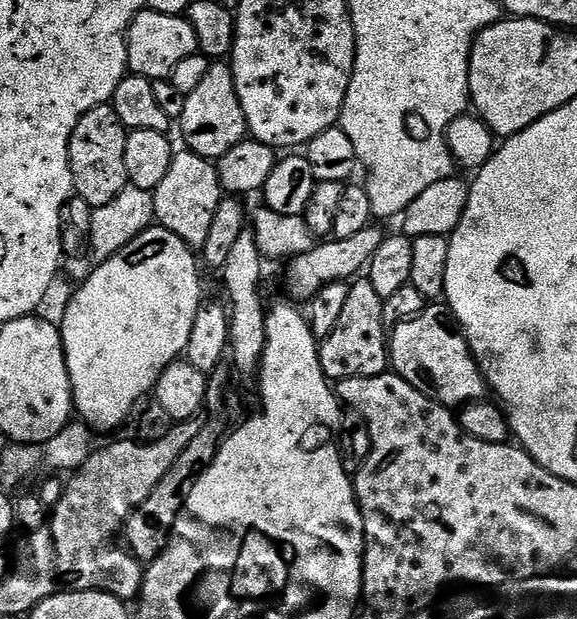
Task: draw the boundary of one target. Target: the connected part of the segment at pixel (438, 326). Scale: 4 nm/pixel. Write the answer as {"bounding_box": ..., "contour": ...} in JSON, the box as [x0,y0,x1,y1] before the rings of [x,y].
{"bounding_box":[389,305,489,409],"contour":[[[428,305],[413,321],[393,328],[389,335],[389,363],[394,374],[409,381],[413,389],[432,395],[435,402],[448,409],[478,403],[489,391],[487,380],[471,354],[471,346],[446,305]]]}

